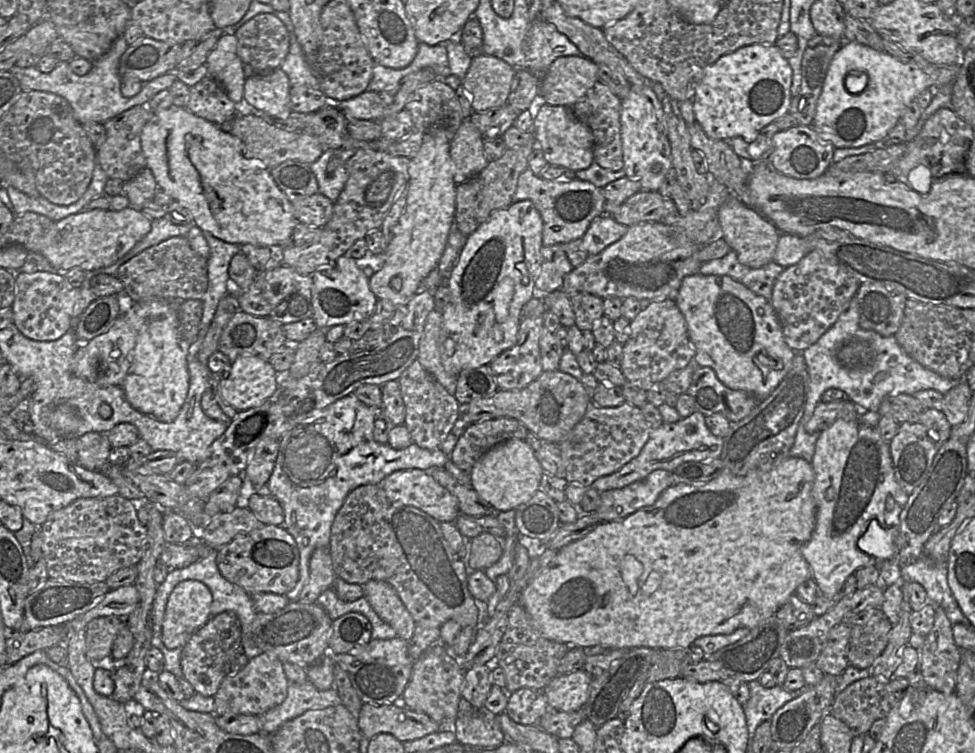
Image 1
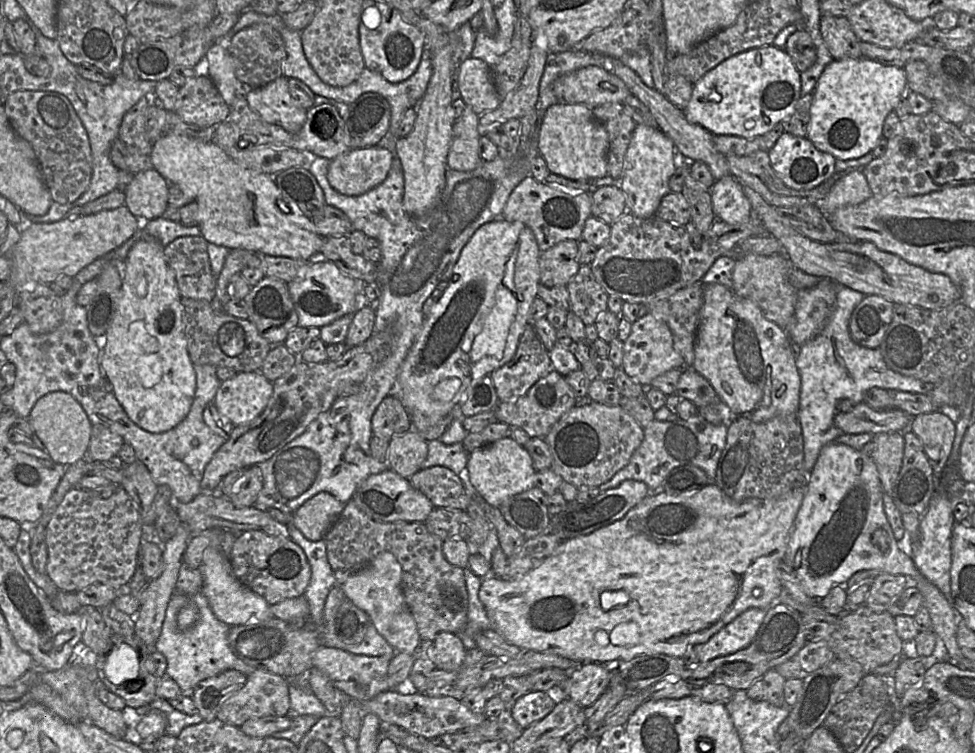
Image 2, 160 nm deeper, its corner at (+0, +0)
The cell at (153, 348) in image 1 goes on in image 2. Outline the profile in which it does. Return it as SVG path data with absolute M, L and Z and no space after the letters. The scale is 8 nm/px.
M144 237L130 249L124 261L121 296L104 335L99 365L113 386L113 394L127 416L150 433L174 428L187 415L193 402L196 376L183 330L179 289L174 271L168 266L164 246L154 237Z

